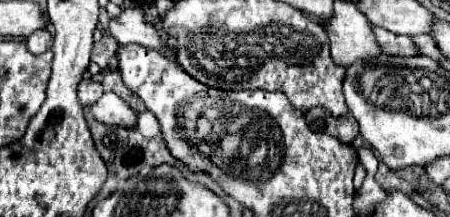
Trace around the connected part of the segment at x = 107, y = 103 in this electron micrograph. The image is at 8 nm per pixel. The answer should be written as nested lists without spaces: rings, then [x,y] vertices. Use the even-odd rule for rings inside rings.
[[[104,93],[102,99],[90,107],[90,111],[100,123],[118,125],[124,129],[136,127],[136,111],[132,111],[128,103],[124,103],[124,99],[120,99],[114,93]]]

